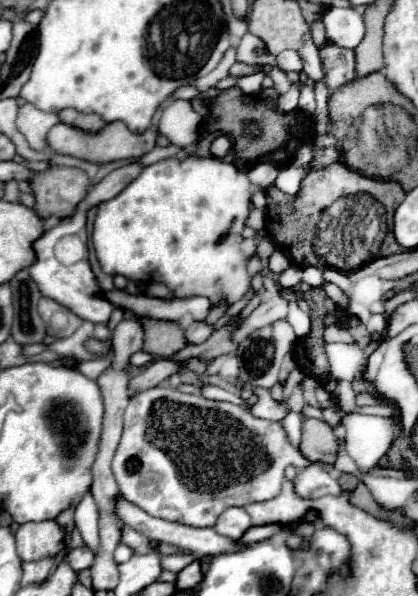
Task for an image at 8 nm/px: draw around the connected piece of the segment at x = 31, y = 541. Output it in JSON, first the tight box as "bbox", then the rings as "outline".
{"bbox":[17,521,65,561],"outline":[[[39,521],[39,523],[23,523],[17,537],[17,555],[23,561],[37,561],[49,555],[57,555],[65,549],[63,529],[57,521]]]}

